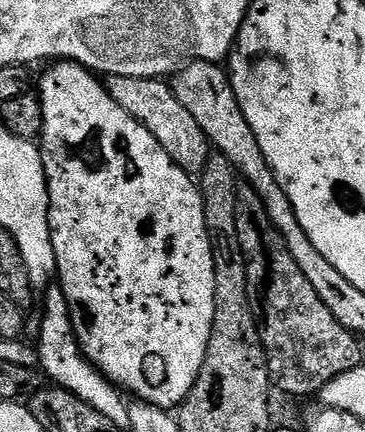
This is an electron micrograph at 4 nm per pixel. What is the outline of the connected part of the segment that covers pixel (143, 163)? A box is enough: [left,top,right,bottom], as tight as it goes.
[36,60,216,411]

